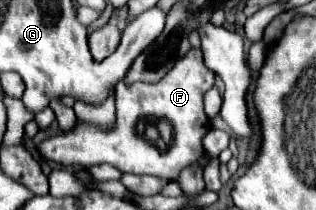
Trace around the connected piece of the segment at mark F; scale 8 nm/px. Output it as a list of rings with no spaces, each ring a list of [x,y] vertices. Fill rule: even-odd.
[[[190,48],[184,58],[174,64],[174,68],[156,84],[132,84],[126,86],[120,82],[116,88],[116,128],[112,132],[102,132],[98,128],[90,128],[90,124],[78,122],[78,128],[74,132],[50,136],[42,140],[36,148],[36,152],[44,160],[52,160],[64,166],[75,164],[78,166],[90,166],[100,164],[114,164],[122,172],[130,174],[150,174],[160,176],[168,182],[176,180],[180,170],[188,164],[196,162],[202,154],[202,136],[208,132],[208,118],[204,114],[202,98],[204,94],[214,86],[214,72],[206,68],[202,50]],[[166,120],[172,128],[170,142],[154,142],[144,136],[144,124],[152,124]]]

